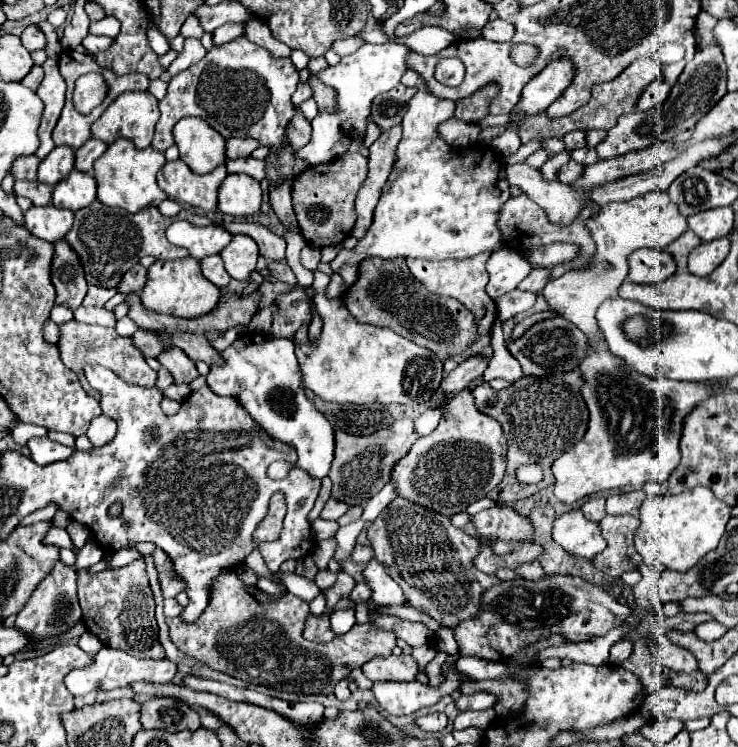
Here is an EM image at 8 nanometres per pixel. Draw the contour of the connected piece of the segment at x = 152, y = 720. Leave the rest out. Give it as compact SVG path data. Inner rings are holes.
M155 697L143 703L141 723L143 729L165 729L165 731L183 731L183 729L195 731L201 727L199 715L189 705L167 697Z

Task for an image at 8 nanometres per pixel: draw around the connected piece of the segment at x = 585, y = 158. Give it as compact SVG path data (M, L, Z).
M575 149L573 153L571 153L571 159L573 161L577 161L577 157L579 157L579 161L583 163L583 165L591 165L591 163L597 163L599 161L599 157L597 157L597 153L595 153L595 149Z

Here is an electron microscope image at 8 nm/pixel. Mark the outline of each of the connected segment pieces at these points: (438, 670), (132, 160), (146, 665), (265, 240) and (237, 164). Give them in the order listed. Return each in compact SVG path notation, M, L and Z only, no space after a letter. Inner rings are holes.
M435 655L435 659L425 667L427 677L429 677L429 685L437 687L441 685L441 681L445 681L445 673L443 673L443 655Z
M117 139L95 161L93 175L97 179L97 199L107 207L123 207L129 213L137 213L147 207L157 207L167 195L157 185L157 173L165 165L165 155L147 147L137 149L129 139Z
M101 647L99 653L93 655L93 665L87 665L85 669L73 669L67 677L65 677L65 685L73 695L83 695L89 693L93 689L117 689L117 687L125 687L129 683L135 681L151 681L151 683L171 683L173 677L177 673L177 665L169 659L135 659L131 655L127 655L125 651L119 649L109 649L109 647Z
M229 223L229 225L225 225L225 229L231 235L243 233L243 235L249 235L251 239L255 239L255 243L259 245L259 255L265 257L267 261L285 259L285 239L275 235L267 227L255 225L255 223Z
M253 157L247 159L229 159L227 161L227 173L245 173L249 177L253 177L255 181L263 181L265 179L265 161L257 161Z

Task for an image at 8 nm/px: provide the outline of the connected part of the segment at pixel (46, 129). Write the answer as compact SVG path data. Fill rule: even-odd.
M47 59L43 63L43 71L45 71L45 77L43 77L43 81L37 89L37 95L45 103L43 119L41 119L41 125L39 125L41 145L35 153L39 159L45 159L45 155L49 155L49 151L55 147L53 139L51 139L51 131L53 131L53 127L59 119L59 113L63 109L63 103L65 103L65 81L61 79L61 75L57 71L57 61Z

